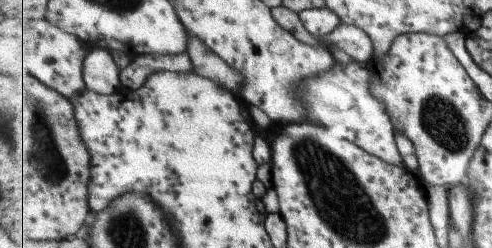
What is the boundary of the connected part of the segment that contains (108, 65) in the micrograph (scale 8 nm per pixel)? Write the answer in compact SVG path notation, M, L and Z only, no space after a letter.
M93 45L83 62L83 77L87 89L96 94L112 96L122 91L121 72L119 63L105 46Z

